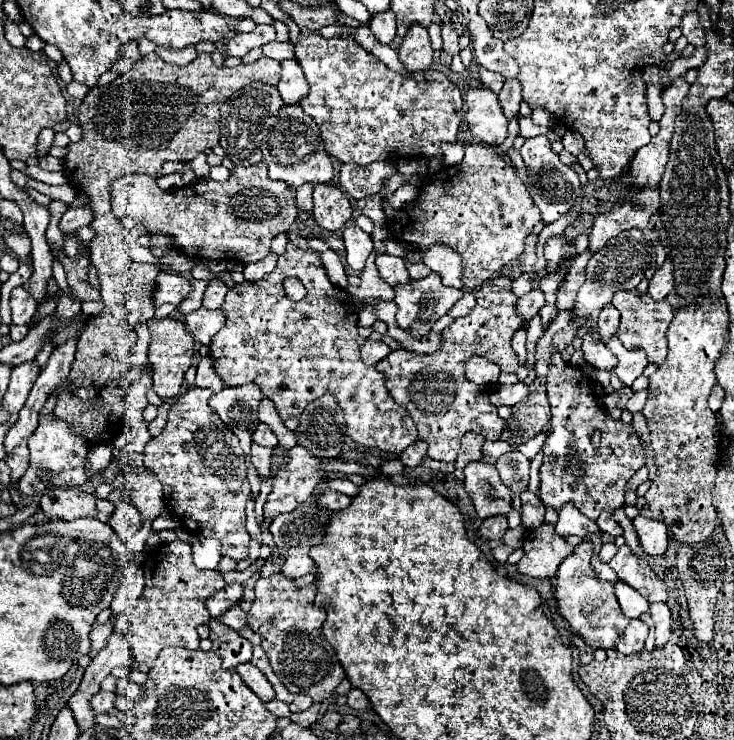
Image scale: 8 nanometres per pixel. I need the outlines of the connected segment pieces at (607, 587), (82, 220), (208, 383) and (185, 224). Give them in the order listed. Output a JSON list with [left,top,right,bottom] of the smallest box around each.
[[555,540,647,654],[59,208,93,234],[197,358,224,393],[111,162,297,262]]

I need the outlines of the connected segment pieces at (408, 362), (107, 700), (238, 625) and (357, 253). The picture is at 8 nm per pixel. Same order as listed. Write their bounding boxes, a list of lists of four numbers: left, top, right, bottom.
[[375,278,523,462],[91,692,115,714],[219,606,247,630],[343,226,373,272]]

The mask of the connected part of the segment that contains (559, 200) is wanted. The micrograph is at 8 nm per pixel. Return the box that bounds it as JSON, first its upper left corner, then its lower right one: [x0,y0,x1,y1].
[521,136,581,224]

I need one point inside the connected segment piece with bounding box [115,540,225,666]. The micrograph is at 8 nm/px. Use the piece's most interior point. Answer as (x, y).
(172, 605)

